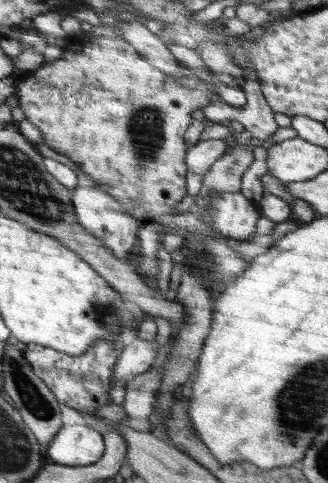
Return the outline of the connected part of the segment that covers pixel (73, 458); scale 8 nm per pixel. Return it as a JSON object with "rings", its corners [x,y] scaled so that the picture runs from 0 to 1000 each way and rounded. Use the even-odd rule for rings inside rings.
{"rings":[[[268,880],[192,882],[149,919],[146,942],[177,961],[250,965],[305,954],[317,915],[296,890]]]}

